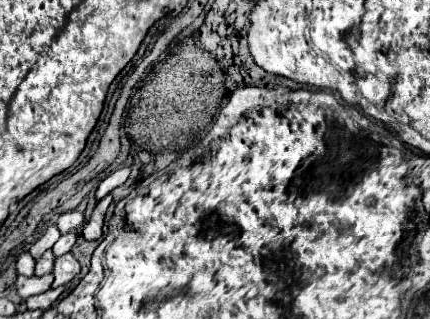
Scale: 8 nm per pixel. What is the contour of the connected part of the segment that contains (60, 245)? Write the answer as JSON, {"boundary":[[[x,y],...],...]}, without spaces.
{"boundary":[[[67,232],[67,234],[63,234],[63,236],[55,242],[55,246],[53,246],[51,250],[53,250],[55,256],[61,256],[61,254],[67,254],[67,252],[75,246],[75,242],[77,242],[77,234],[75,234],[75,232]]]}

